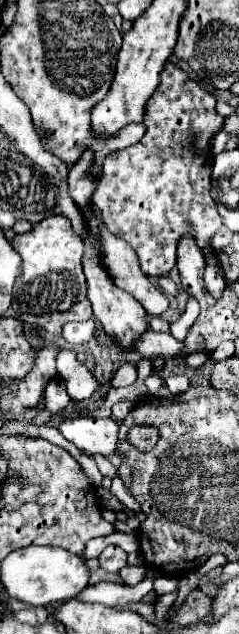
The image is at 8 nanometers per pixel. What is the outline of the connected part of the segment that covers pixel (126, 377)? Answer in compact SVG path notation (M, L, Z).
M133 361L122 365L117 370L115 376L113 377L113 380L111 381L112 388L119 388L121 386L126 387L133 384L138 378L138 371L136 369L136 366L136 363Z

